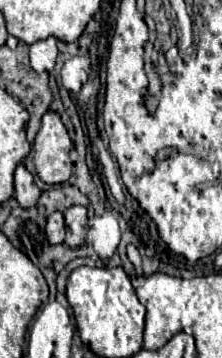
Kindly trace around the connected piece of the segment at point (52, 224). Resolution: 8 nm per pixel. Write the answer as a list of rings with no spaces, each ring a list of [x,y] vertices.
[[[53,212],[47,218],[45,232],[47,232],[49,244],[61,244],[65,240],[65,220],[63,220],[63,214],[61,212]]]

